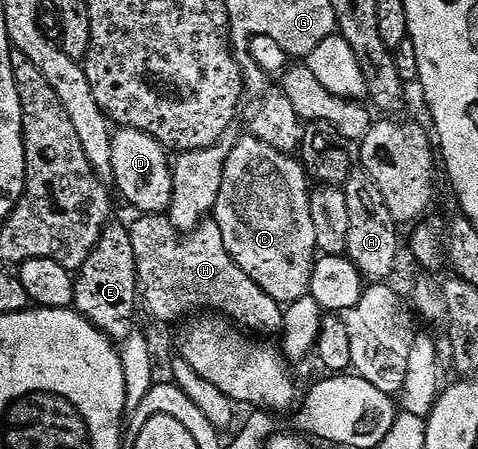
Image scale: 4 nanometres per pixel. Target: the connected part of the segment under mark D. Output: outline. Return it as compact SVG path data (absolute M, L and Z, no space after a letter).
M120 127L112 135L114 187L139 211L139 214L163 214L173 198L174 174L168 149L141 130Z

